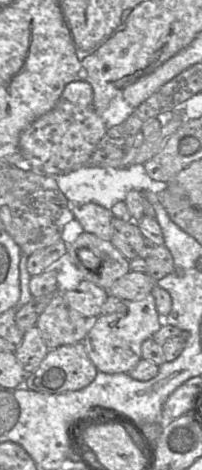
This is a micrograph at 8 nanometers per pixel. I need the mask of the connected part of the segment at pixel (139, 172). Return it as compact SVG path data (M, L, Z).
M134 164L124 168L82 166L68 174L52 177L55 178L58 187L70 203L85 204L93 202L109 211L117 202L124 201L127 193L131 190L138 190L140 192L150 190L157 194L167 185L167 182L153 180L147 174L143 164Z

